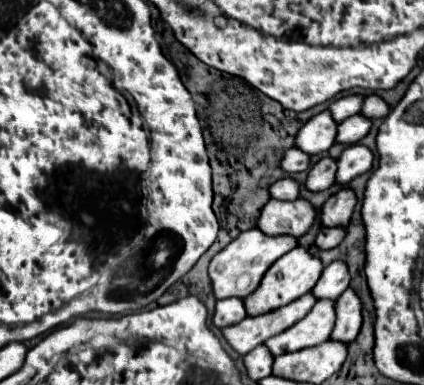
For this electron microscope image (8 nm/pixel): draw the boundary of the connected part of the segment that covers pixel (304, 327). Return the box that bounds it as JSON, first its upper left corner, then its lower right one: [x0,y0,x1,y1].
[264,300,336,356]

